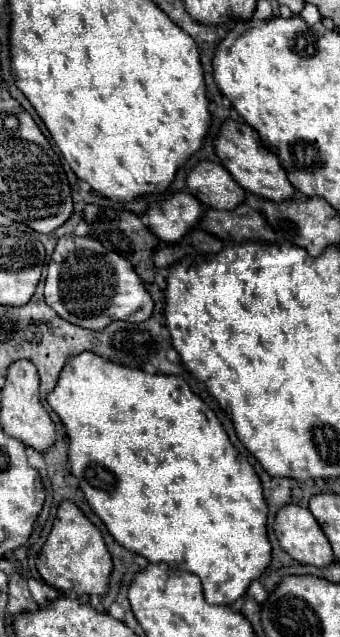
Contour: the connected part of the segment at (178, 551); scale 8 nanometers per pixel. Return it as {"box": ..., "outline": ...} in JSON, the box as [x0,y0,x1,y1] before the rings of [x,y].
{"box":[48,352,272,604],"outline":[[[82,352],[80,356],[74,356],[64,366],[64,372],[60,374],[60,380],[54,388],[54,392],[48,394],[48,404],[52,410],[62,418],[68,438],[70,438],[70,472],[78,478],[80,488],[88,500],[88,504],[94,508],[94,512],[100,516],[100,520],[106,524],[112,538],[122,544],[126,550],[132,550],[140,556],[144,556],[150,564],[168,564],[176,570],[186,570],[196,574],[202,580],[204,586],[204,598],[208,604],[232,604],[236,602],[250,586],[252,580],[260,578],[262,572],[268,568],[272,560],[272,546],[268,540],[268,504],[264,500],[262,484],[258,474],[254,472],[252,464],[234,448],[230,442],[226,430],[222,428],[216,414],[190,390],[190,386],[180,376],[166,376],[166,374],[148,374],[130,366],[120,366],[110,360],[104,360],[102,356],[96,356],[92,352]]]}

